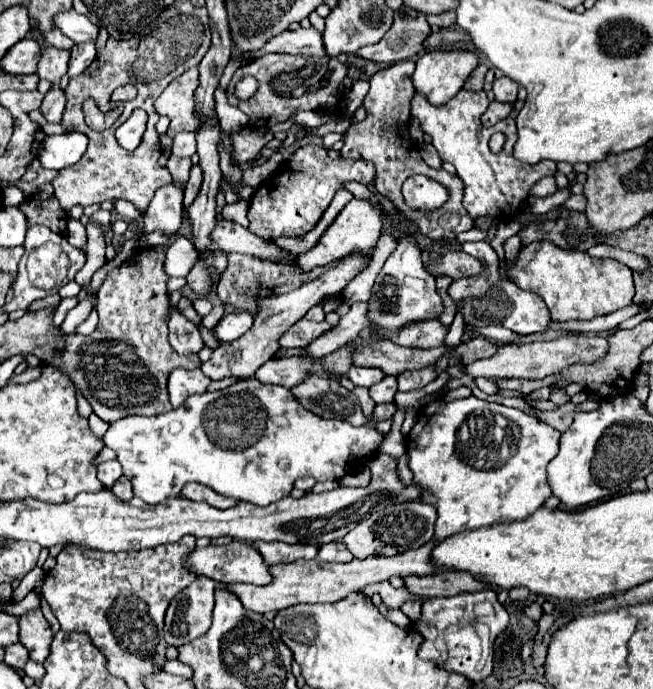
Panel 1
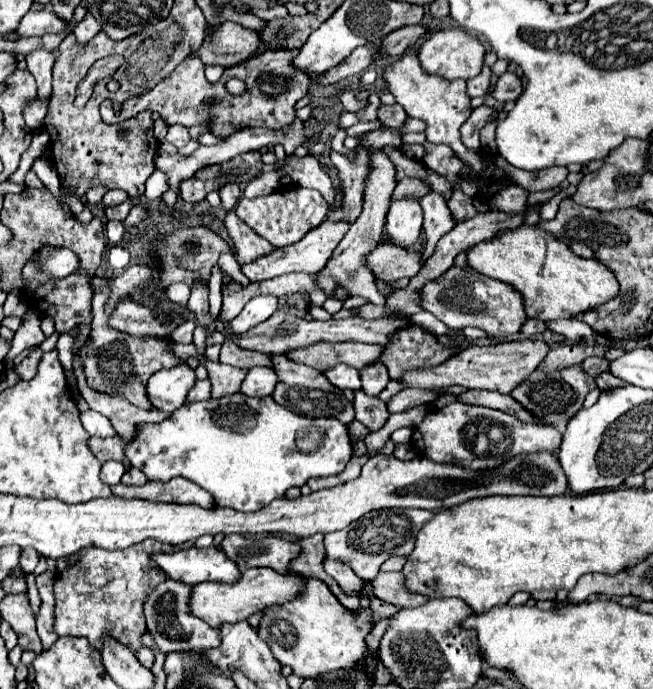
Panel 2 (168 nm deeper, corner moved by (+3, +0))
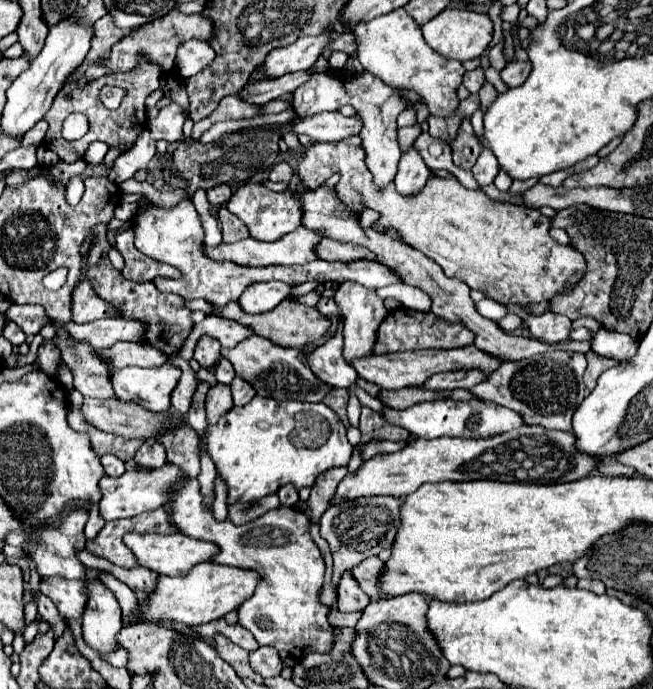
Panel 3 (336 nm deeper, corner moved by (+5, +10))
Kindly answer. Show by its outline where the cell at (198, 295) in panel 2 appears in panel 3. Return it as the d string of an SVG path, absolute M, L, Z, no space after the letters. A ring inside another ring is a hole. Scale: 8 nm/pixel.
M202 336L200 342L198 342L198 346L196 346L194 358L198 360L198 364L200 364L204 370L214 370L216 364L218 364L218 360L220 360L220 346L218 346L218 340Z

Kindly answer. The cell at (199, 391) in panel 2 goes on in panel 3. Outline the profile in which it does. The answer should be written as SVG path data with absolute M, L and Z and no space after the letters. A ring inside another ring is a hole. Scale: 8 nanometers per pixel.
M174 356L174 366L178 366L182 370L182 378L178 380L178 386L174 388L172 396L170 396L170 402L172 402L172 408L180 414L188 414L190 410L190 404L192 404L192 396L196 392L196 386L198 386L198 380L196 380L196 374L192 372L190 364L186 360L182 360L180 356Z

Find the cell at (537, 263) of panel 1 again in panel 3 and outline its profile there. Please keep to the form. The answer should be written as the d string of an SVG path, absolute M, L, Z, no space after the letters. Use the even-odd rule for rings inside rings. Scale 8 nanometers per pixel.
M316 142L316 144L310 144L304 150L304 154L300 156L300 160L296 164L296 174L308 190L324 186L330 176L340 174L340 182L334 186L334 194L340 202L346 204L348 210L352 210L358 216L366 208L376 210L380 214L380 218L372 224L374 230L378 230L378 232L386 232L390 228L396 230L396 234L398 234L398 238L402 238L402 242L424 252L428 258L432 258L444 270L446 276L466 282L472 290L480 290L486 298L498 296L496 302L502 302L502 304L520 302L526 306L532 302L552 300L556 292L570 288L572 284L578 282L578 278L582 278L582 274L586 270L584 256L578 254L576 250L572 250L570 246L562 246L556 240L552 240L548 234L550 220L544 214L540 214L536 208L514 206L510 202L494 202L484 194L482 188L468 190L454 176L450 176L450 178L430 176L426 186L418 194L414 194L410 198L406 198L402 194L398 196L394 190L394 182L386 188L374 186L372 174L368 170L368 166L364 164L364 156L366 154L364 154L362 146L352 146L346 142Z

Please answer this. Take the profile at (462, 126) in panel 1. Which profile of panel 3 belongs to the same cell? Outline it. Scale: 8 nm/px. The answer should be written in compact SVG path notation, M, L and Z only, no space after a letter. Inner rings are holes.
M404 8L392 10L390 14L378 16L370 22L348 24L346 28L356 38L356 58L366 70L384 80L388 86L418 92L434 116L452 116L456 112L460 102L456 88L462 84L464 66L460 62L442 58L436 50L432 50L422 38L418 24L406 14Z

